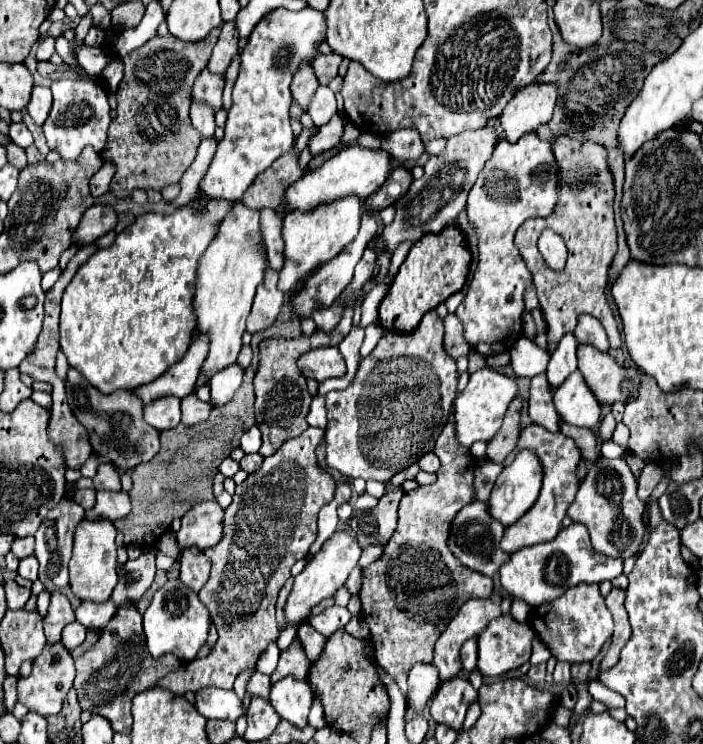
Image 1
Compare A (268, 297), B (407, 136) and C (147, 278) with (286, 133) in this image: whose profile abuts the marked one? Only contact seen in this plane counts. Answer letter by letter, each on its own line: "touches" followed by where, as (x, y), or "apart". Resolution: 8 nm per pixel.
A: apart
B: apart
C: touches (210, 200)

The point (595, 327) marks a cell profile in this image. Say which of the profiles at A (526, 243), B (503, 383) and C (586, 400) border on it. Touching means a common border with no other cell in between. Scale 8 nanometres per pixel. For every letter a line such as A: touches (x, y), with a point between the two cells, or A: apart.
A: touches (598, 321)
B: apart
C: apart

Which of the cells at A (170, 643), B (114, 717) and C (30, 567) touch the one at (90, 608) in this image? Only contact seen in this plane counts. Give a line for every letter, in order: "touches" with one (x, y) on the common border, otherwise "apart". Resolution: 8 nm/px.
A: apart
B: touches (112, 618)
C: apart

